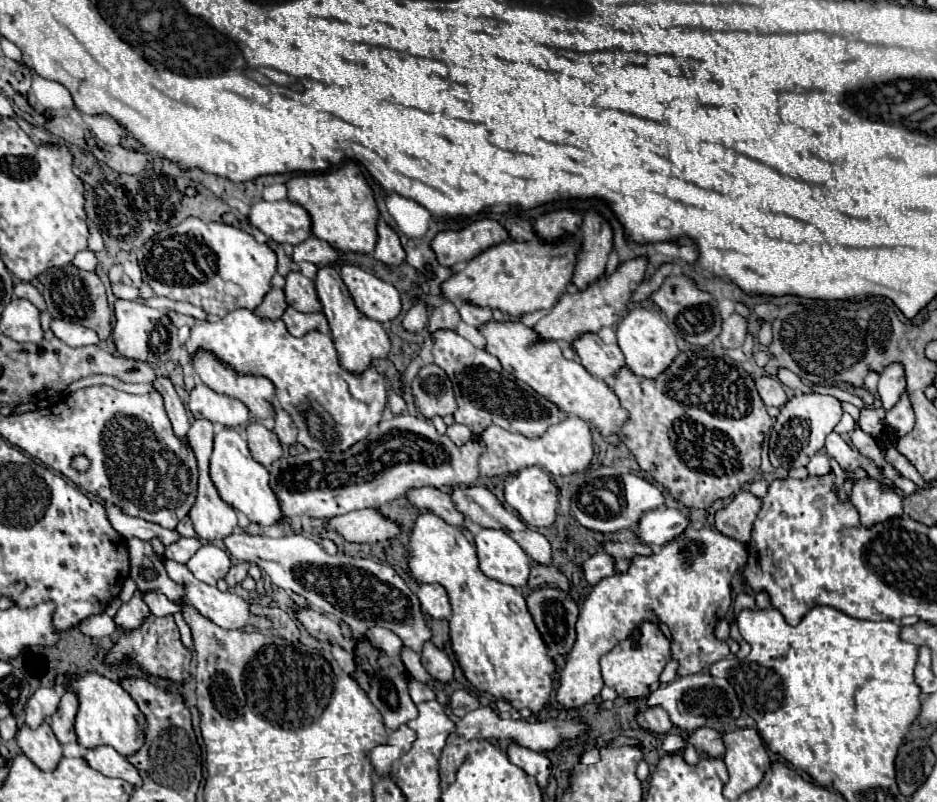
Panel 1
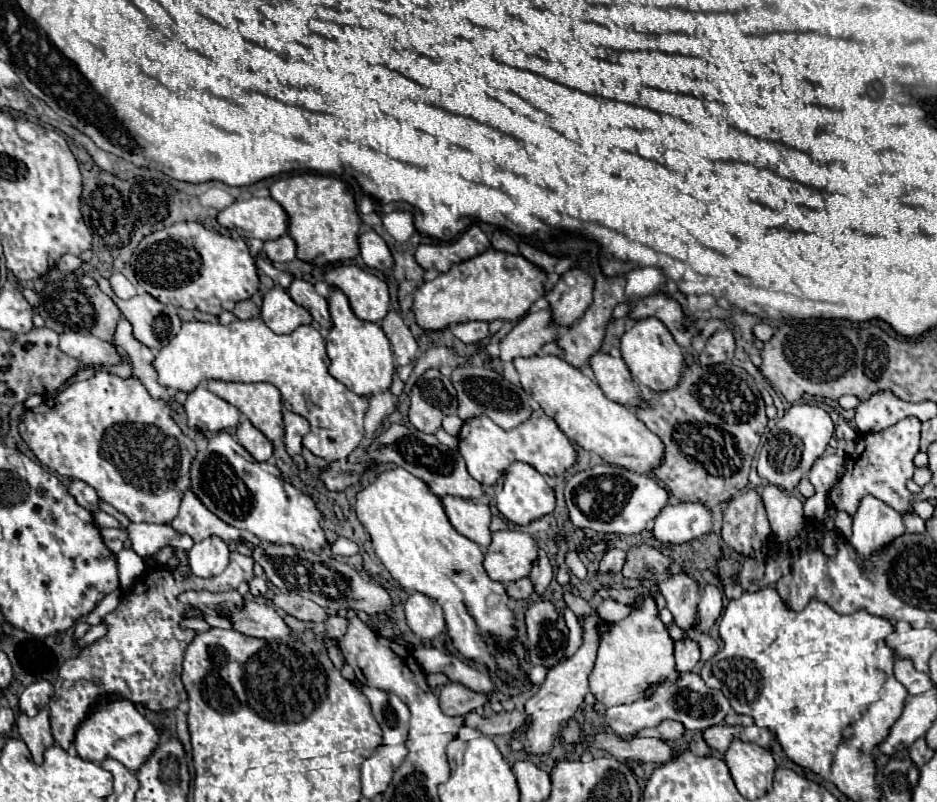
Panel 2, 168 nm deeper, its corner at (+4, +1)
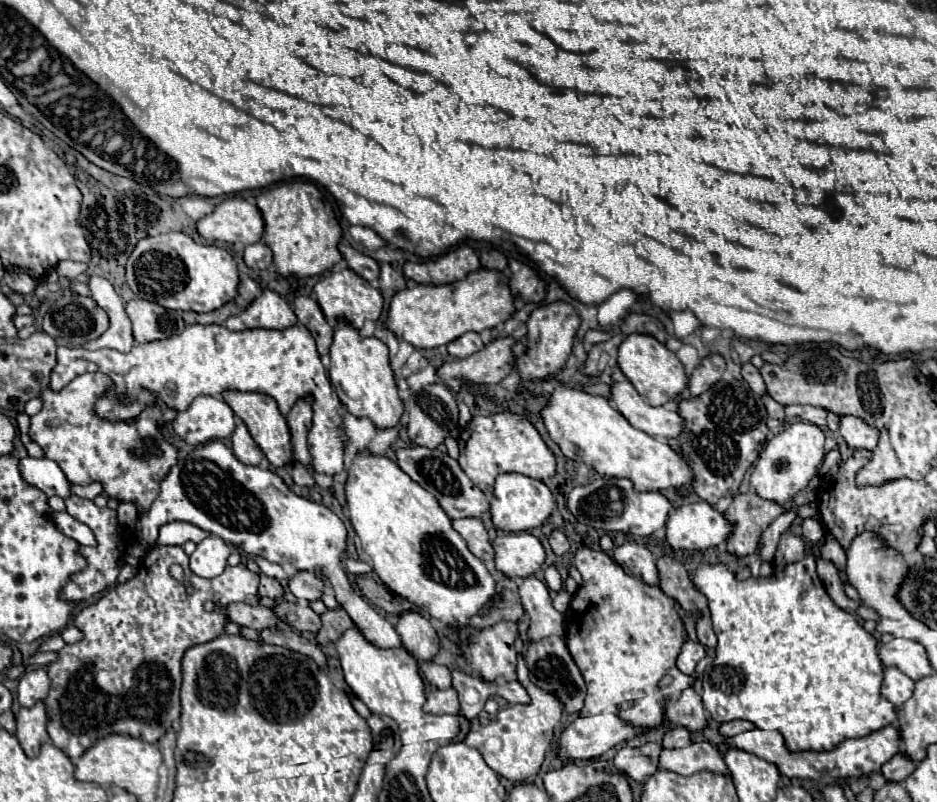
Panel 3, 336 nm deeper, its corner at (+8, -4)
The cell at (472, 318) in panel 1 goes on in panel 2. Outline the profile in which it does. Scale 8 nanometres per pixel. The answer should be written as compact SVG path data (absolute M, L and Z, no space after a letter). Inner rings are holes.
M464 322L452 326L452 334L464 344L480 344L488 336L488 322Z

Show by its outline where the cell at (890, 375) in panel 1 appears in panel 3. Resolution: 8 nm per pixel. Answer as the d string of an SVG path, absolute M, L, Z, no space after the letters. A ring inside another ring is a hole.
M844 415L840 419L840 433L844 441L854 449L874 449L880 439L880 429L866 423L860 417Z

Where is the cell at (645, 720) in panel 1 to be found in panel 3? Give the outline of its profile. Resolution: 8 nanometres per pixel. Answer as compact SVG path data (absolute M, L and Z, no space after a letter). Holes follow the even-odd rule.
M672 727L664 733L662 737L662 745L666 749L676 749L676 747L686 747L690 745L690 731L686 731L686 727Z

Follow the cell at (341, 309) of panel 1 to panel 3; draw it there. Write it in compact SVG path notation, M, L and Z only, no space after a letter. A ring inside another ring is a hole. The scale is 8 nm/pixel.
M338 319L334 325L334 341L330 345L330 381L336 389L336 395L344 407L356 417L368 417L376 427L394 427L402 413L404 405L398 397L398 387L394 383L394 373L388 361L388 347L376 337L362 337L358 329L346 321Z

